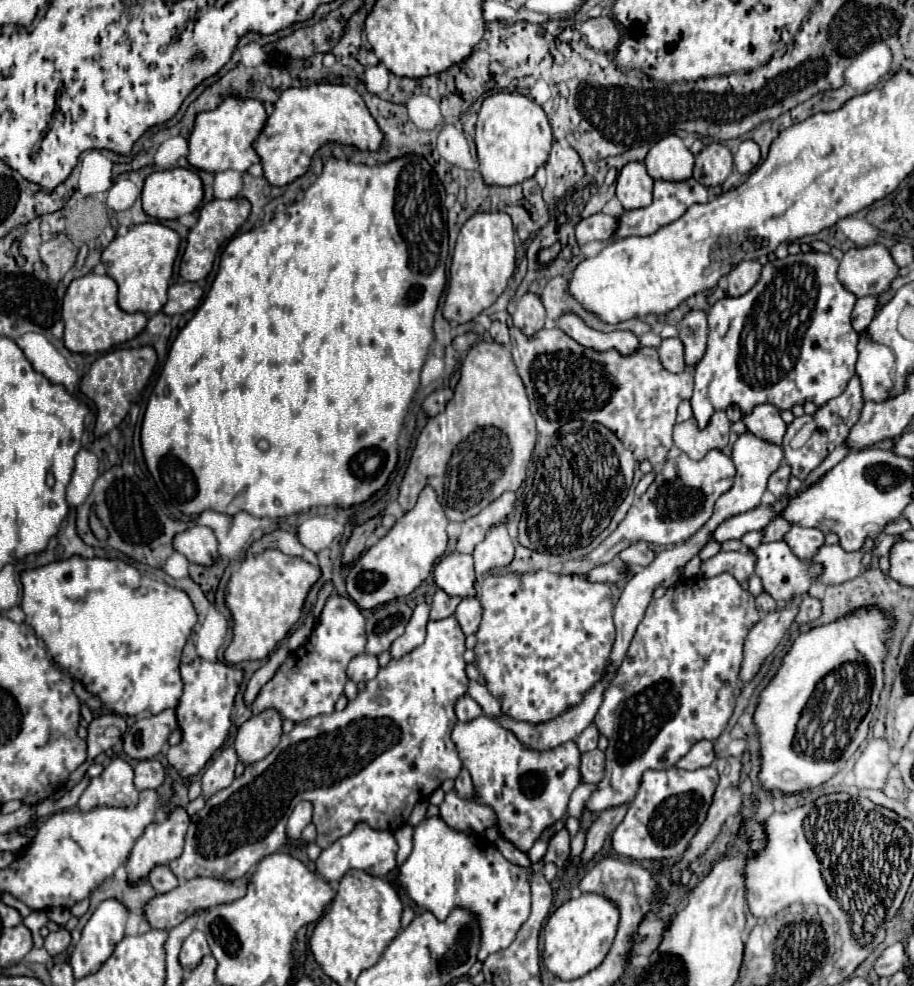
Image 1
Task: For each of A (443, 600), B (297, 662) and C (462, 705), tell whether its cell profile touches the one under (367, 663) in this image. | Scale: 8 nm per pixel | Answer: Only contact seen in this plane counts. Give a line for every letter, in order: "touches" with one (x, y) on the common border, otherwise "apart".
A: apart
B: touches (349, 662)
C: apart

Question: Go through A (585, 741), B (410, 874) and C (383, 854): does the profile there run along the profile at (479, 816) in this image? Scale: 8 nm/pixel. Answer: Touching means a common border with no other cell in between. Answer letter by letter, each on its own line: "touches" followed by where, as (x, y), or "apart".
A: apart
B: touches (457, 829)
C: apart

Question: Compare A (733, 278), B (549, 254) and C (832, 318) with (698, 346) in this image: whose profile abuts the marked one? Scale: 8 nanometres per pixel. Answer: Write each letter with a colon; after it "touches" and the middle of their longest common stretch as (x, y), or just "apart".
A: apart
B: apart
C: touches (706, 339)

